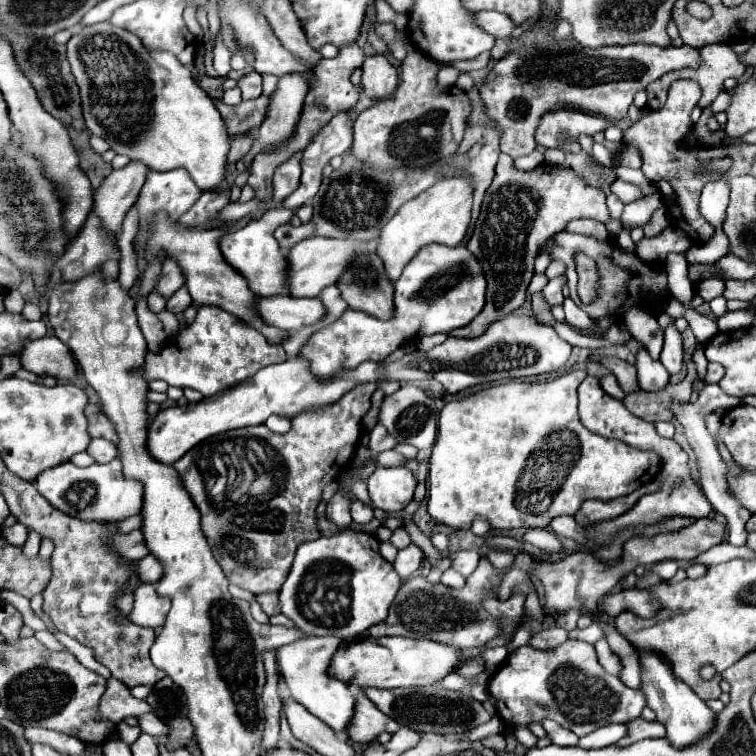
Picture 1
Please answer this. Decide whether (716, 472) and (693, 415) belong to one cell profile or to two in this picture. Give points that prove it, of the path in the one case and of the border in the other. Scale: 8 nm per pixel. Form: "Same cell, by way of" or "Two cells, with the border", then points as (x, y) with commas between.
Same cell, by way of (703, 444)

